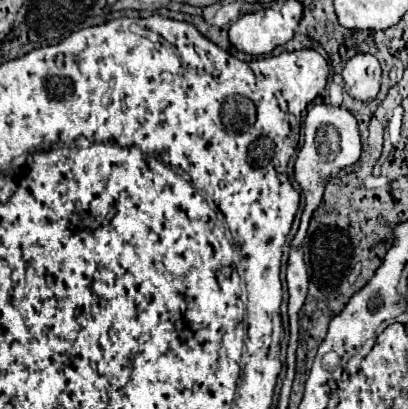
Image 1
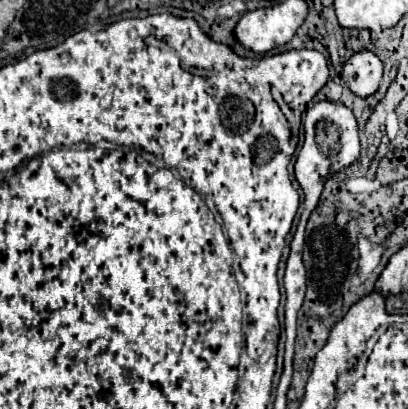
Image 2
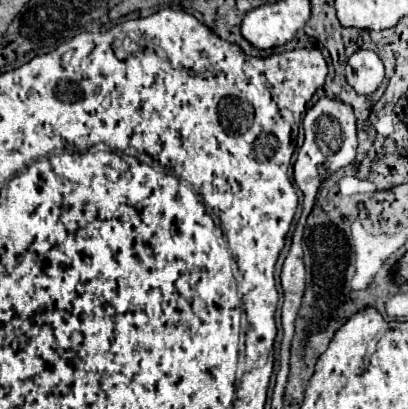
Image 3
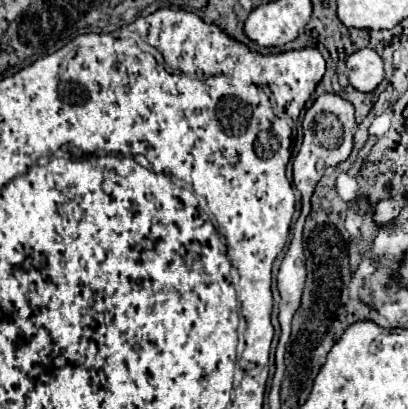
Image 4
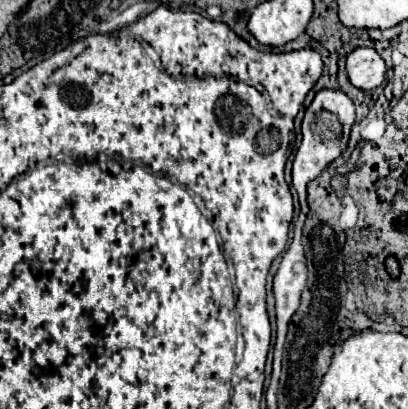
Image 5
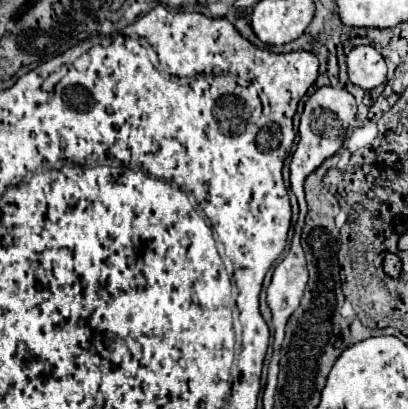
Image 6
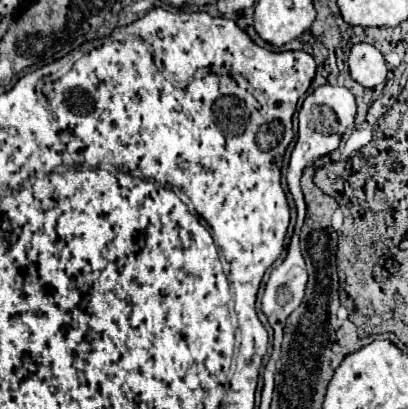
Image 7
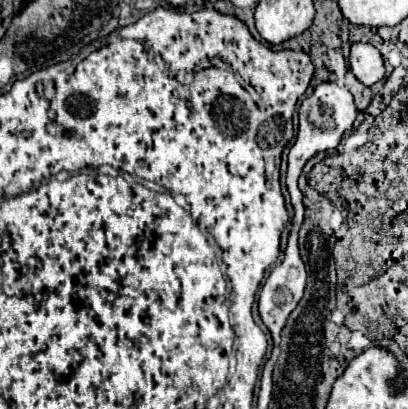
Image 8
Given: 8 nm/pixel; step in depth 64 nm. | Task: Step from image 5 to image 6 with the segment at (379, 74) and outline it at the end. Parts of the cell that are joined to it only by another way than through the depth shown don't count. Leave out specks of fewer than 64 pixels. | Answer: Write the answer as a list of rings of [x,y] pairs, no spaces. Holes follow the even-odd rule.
[[[356,46],[348,54],[348,76],[352,84],[372,90],[386,80],[386,62],[372,46]]]

